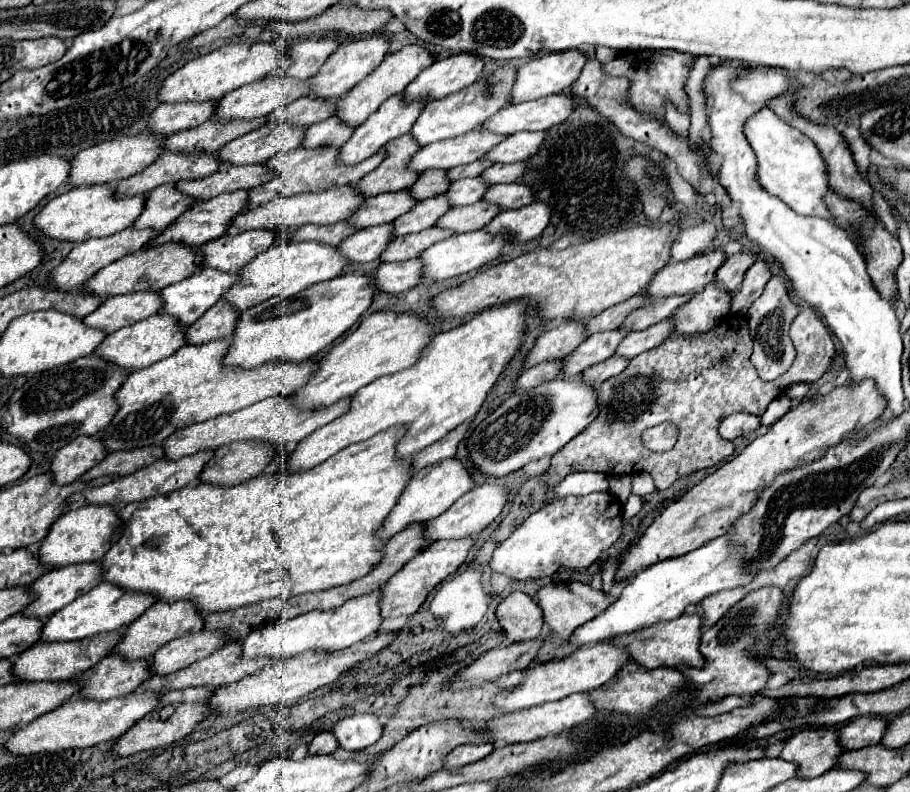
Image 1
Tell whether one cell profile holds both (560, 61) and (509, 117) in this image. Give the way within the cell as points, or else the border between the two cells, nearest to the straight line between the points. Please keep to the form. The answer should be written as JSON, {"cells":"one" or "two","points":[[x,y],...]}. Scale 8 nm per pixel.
{"cells":"two","points":[[510,102],[514,104],[519,104],[530,100],[537,100],[543,98],[544,96],[549,96],[552,94],[570,92]]}

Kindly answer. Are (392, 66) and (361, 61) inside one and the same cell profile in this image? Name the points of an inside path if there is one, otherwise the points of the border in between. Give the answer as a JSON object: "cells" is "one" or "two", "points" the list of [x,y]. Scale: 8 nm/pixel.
{"cells":"two","points":[[337,99],[346,95],[356,84],[365,80],[376,68],[379,68],[389,53]]}

